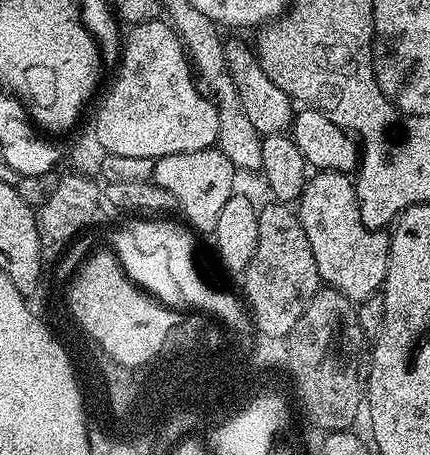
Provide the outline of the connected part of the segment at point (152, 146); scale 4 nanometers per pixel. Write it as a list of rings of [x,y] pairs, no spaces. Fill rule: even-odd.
[[[157,18],[131,25],[129,32],[132,33],[129,36],[127,33],[123,41],[120,62],[115,69],[116,81],[96,112],[94,135],[107,154],[150,158],[155,162],[170,154],[191,154],[193,150],[213,147],[218,141],[218,110],[198,87],[184,42],[176,35],[176,29],[167,19]]]

